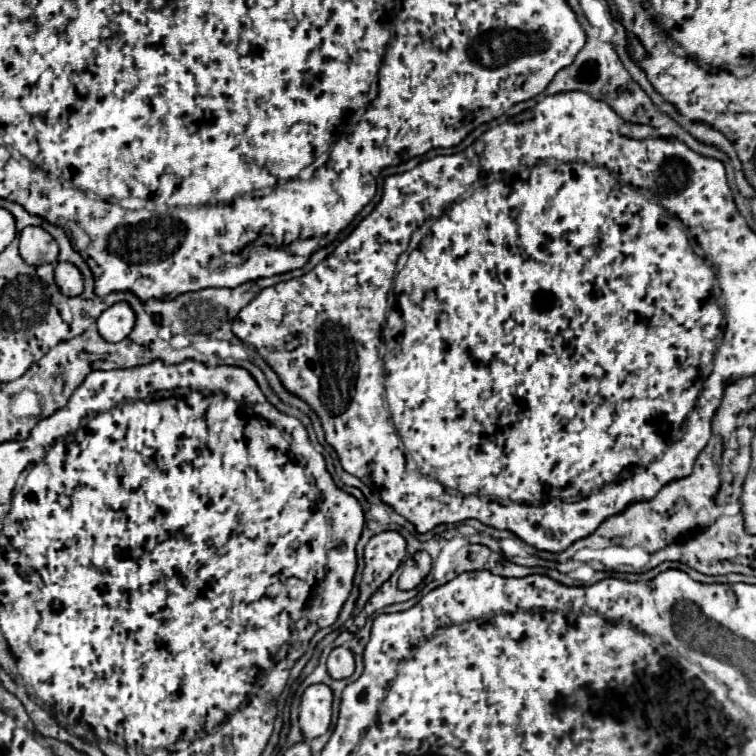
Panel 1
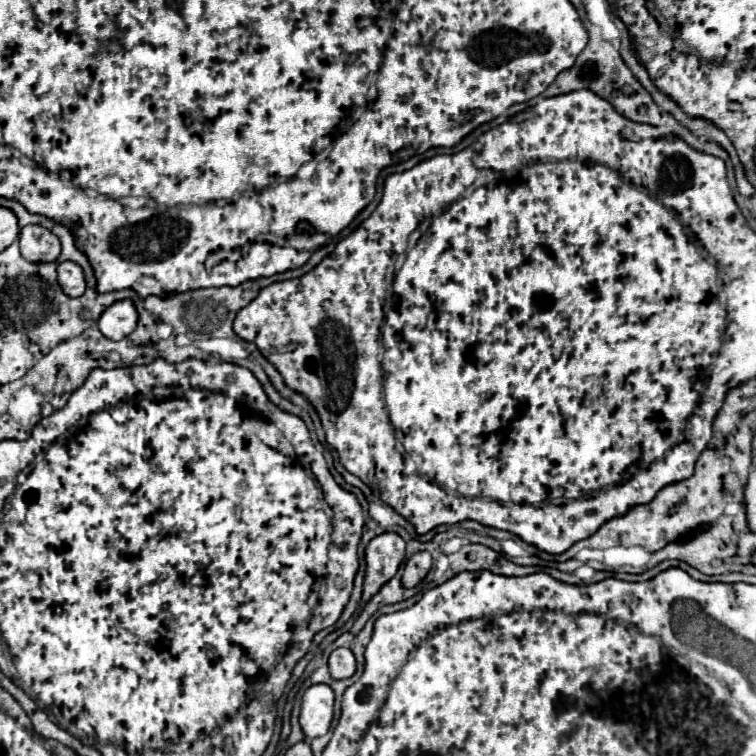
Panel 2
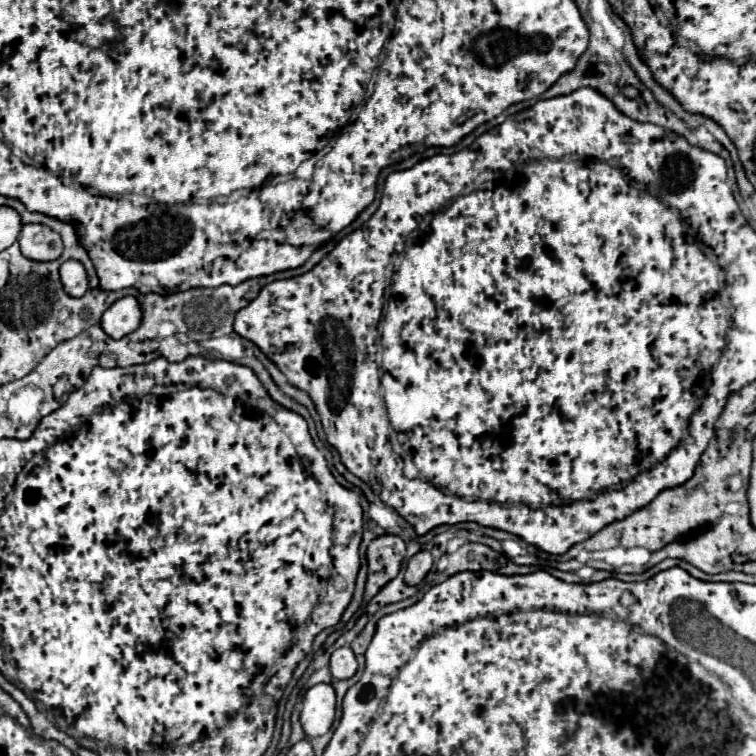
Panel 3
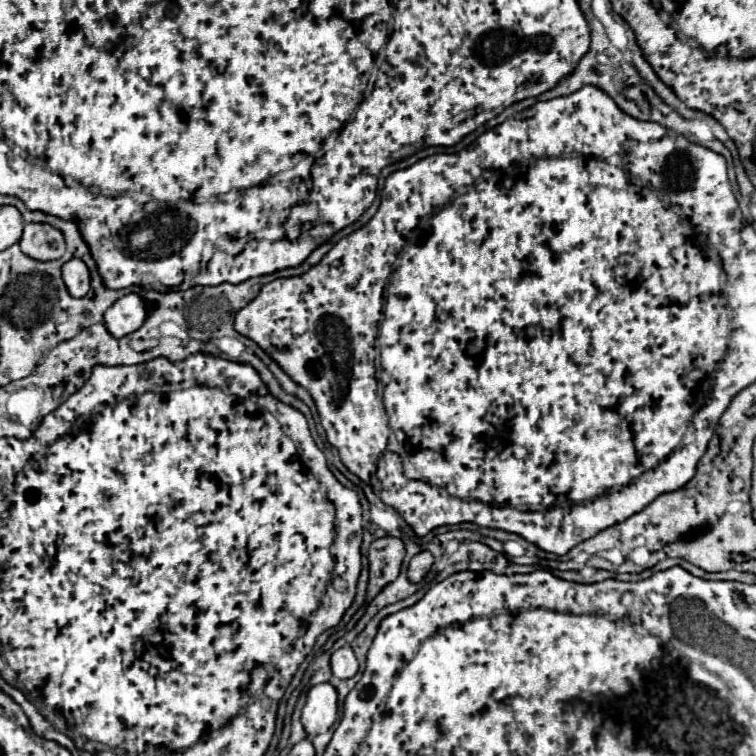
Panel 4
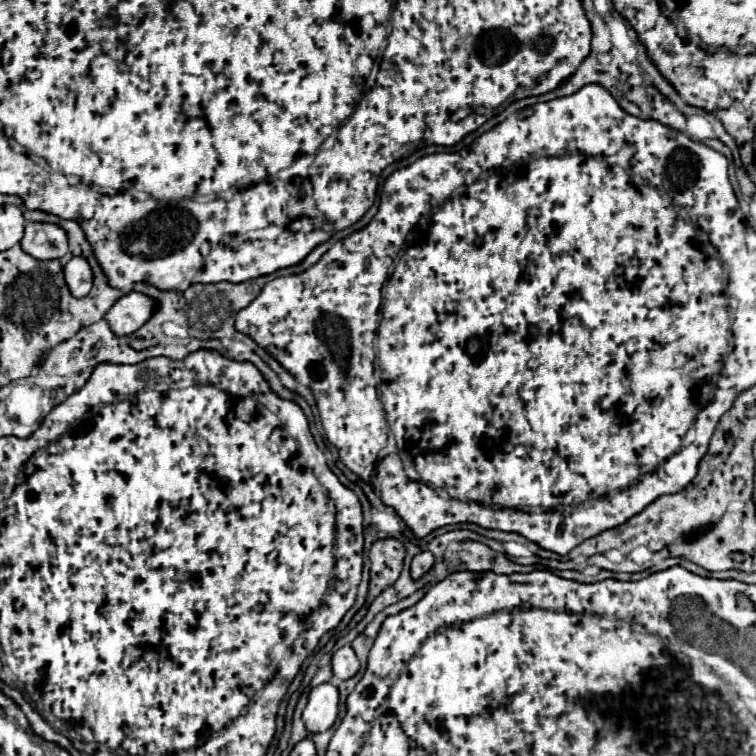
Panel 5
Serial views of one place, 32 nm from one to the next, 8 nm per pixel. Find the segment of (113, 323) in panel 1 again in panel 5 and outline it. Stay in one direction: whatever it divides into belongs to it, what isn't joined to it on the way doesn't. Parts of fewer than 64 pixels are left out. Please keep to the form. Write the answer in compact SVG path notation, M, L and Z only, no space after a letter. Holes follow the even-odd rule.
M130 292L106 312L106 322L116 336L126 336L136 332L152 316L152 310L152 298L140 292Z

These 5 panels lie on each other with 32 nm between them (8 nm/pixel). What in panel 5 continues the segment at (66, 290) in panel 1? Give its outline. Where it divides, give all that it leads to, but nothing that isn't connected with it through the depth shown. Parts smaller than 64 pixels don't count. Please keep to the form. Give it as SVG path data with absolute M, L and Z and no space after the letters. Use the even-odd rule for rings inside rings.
M72 258L64 266L64 280L72 292L72 296L82 298L92 288L92 270L84 258Z

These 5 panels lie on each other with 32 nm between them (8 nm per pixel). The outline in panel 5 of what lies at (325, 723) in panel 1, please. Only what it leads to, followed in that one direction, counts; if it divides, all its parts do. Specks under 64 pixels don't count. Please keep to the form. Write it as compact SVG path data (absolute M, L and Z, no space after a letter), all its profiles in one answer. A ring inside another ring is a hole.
M330 682L312 688L308 704L302 712L304 726L310 736L326 732L338 718L338 690Z

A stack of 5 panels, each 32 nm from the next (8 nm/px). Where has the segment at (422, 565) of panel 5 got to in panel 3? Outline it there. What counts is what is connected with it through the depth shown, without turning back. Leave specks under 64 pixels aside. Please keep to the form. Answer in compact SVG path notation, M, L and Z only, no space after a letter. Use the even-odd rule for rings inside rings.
M422 550L418 554L414 554L410 560L408 560L408 566L406 566L406 572L404 572L404 582L408 586L416 586L424 580L424 576L428 574L428 570L432 568L432 554Z

